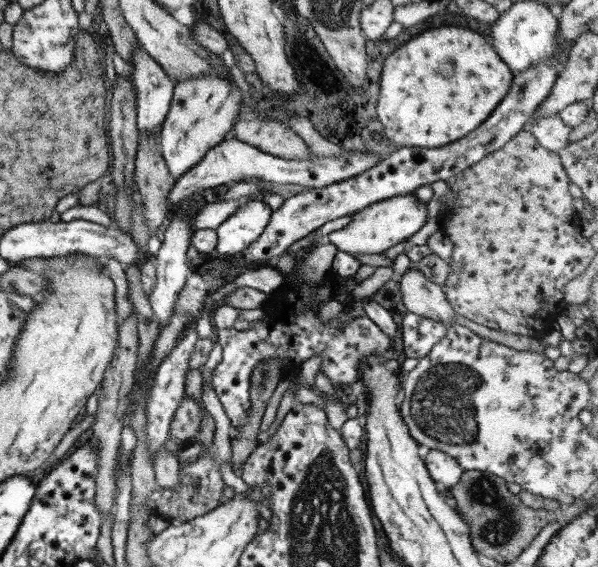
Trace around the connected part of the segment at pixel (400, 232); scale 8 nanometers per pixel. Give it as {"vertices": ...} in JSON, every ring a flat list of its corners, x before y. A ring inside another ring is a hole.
{"vertices":[[412,194,391,196,369,206,362,207,360,211,352,214,352,221,344,226,342,230,330,232,326,236,329,244,335,246,337,251,351,254,378,254,388,248,401,243,416,234,426,218,426,204,418,202]]}

